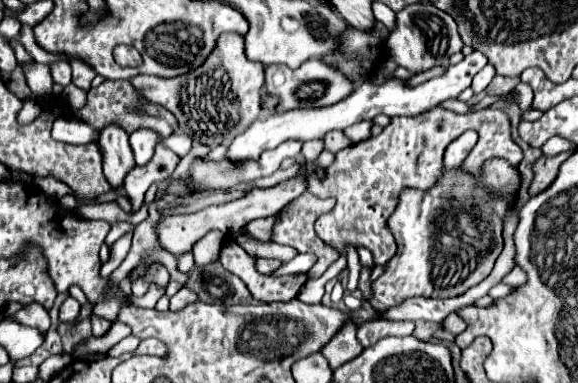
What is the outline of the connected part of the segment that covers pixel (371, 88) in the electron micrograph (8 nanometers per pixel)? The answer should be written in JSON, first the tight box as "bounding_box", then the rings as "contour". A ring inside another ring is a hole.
{"bounding_box":[227,51,487,159],"contour":[[[473,51],[471,55],[467,55],[461,63],[457,65],[449,65],[447,67],[447,73],[443,77],[437,77],[437,79],[429,79],[421,85],[415,85],[411,87],[405,79],[401,77],[395,77],[395,61],[385,61],[379,71],[383,73],[385,81],[381,85],[375,85],[375,83],[361,83],[353,89],[353,93],[349,97],[345,97],[343,101],[335,103],[335,105],[329,105],[329,107],[323,107],[323,109],[293,109],[289,113],[283,113],[283,115],[267,115],[267,117],[261,117],[257,119],[245,133],[241,133],[239,137],[235,137],[229,145],[229,151],[227,151],[227,159],[255,159],[259,157],[261,151],[265,149],[273,149],[289,139],[293,141],[311,141],[311,139],[323,139],[325,133],[333,131],[333,129],[339,129],[343,131],[345,127],[353,125],[353,123],[359,123],[361,119],[365,121],[371,121],[375,115],[383,113],[383,115],[417,115],[417,113],[423,113],[427,109],[433,109],[437,107],[441,101],[445,99],[451,99],[451,97],[457,97],[465,87],[471,85],[471,79],[473,75],[483,69],[487,65],[487,57],[479,51]]]}

